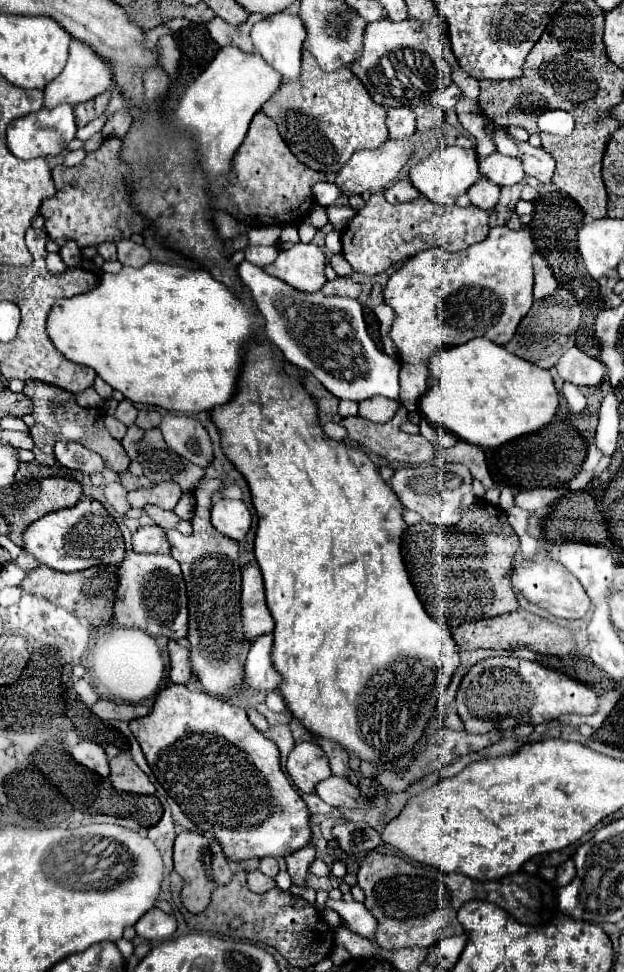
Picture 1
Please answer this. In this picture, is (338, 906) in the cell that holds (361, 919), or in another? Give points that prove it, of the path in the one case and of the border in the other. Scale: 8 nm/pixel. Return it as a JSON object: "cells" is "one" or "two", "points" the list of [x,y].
{"cells":"one","points":[[352,910]]}

